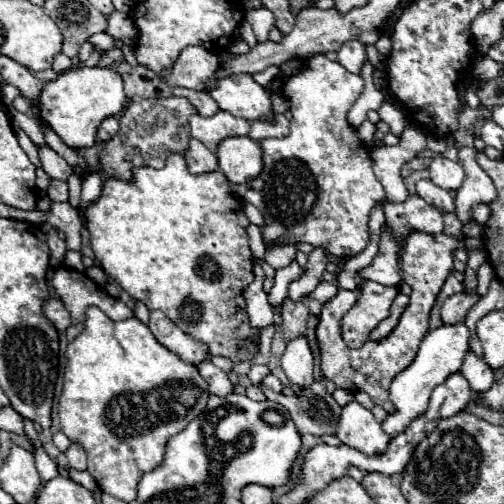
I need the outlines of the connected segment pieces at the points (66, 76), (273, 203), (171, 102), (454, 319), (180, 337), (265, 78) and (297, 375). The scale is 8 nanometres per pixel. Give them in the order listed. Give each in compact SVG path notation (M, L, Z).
M70 68L58 74L56 80L48 82L38 100L38 120L46 122L66 146L70 148L90 148L96 144L96 130L100 122L108 116L116 116L124 110L124 90L122 78L110 68Z
M324 54L308 60L306 68L290 76L284 84L284 98L290 102L292 112L290 134L286 138L266 138L260 142L264 168L258 178L248 182L248 190L244 194L246 202L254 204L266 220L260 228L266 246L298 244L302 236L314 236L312 244L334 256L354 256L366 248L368 214L378 202L382 202L384 188L372 172L370 152L358 138L356 128L352 128L346 120L362 88L364 80L358 74L344 70L338 62L328 60Z
M176 96L130 102L120 118L118 134L106 144L106 148L100 154L102 180L108 180L108 176L120 176L124 180L130 180L132 176L130 170L134 166L162 168L168 152L182 154L184 148L188 148L188 140L190 140L188 116L192 114L196 114L196 108L192 108L188 100Z
M454 294L450 296L442 308L440 308L440 316L442 316L442 324L458 324L464 320L466 312L470 310L470 306L474 306L478 302L476 294Z
M154 310L150 312L150 322L148 322L148 328L152 330L154 338L164 346L168 348L170 352L174 352L180 360L184 360L186 364L192 364L192 366L198 366L202 360L210 358L210 352L208 352L208 346L196 338L192 338L190 334L182 332L176 324L172 324L172 320L160 312L160 310Z
M268 66L266 70L262 70L262 72L254 72L254 74L250 74L258 84L262 84L262 86L266 86L266 84L270 84L272 82L272 78L278 74L278 66Z
M304 336L288 342L286 352L282 356L282 370L288 376L290 384L298 386L298 390L304 390L314 382L314 378L312 378L314 356L312 356L312 350L308 348L308 342Z

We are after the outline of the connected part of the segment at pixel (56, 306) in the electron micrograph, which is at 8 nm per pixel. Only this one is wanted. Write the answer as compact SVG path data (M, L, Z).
M48 298L46 302L44 302L44 316L56 326L56 330L66 330L68 326L70 326L70 314L68 314L68 310L64 308L64 304L62 304L62 300L58 300L58 298Z

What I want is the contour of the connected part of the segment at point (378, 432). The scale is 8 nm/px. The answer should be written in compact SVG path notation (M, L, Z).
M350 402L342 408L336 436L342 444L370 456L384 452L390 442L390 436L380 428L380 422L376 422L372 412L358 402Z

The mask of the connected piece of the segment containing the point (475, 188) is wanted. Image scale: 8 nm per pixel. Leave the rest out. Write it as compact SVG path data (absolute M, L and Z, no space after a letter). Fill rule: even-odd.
M458 148L458 162L462 164L466 178L462 188L456 191L455 206L458 219L464 219L465 225L472 222L472 206L492 202L496 198L496 188L490 176L476 164L476 148Z

